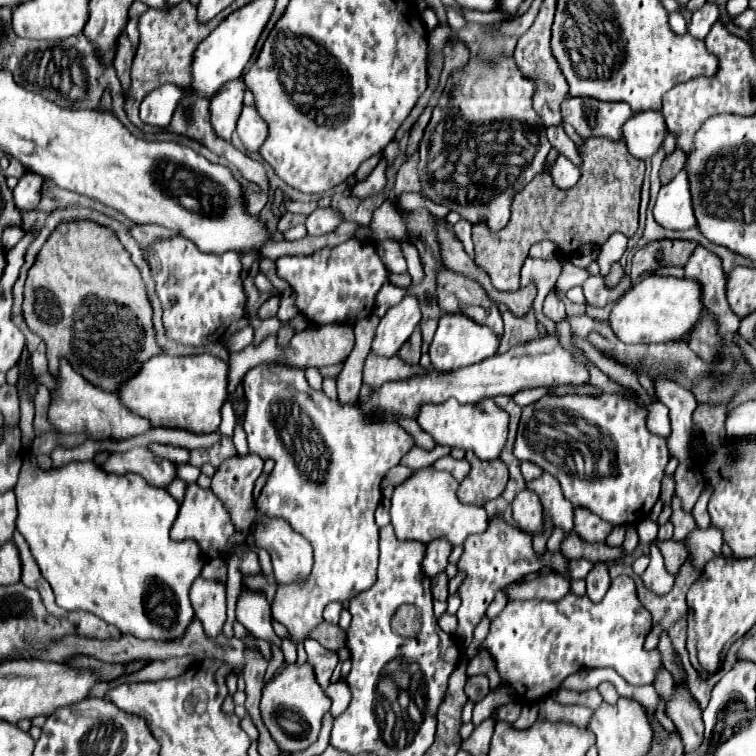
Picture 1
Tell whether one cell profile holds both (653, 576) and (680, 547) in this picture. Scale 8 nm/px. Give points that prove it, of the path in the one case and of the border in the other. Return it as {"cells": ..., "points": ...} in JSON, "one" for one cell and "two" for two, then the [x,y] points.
{"cells":"two","points":[[654,543],[658,545],[664,557],[668,572],[675,577]]}

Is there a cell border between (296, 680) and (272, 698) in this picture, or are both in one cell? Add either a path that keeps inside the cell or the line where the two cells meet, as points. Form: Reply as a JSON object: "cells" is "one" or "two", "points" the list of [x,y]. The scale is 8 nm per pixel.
{"cells":"one","points":[[288,696]]}

